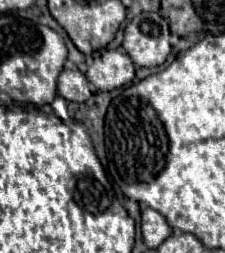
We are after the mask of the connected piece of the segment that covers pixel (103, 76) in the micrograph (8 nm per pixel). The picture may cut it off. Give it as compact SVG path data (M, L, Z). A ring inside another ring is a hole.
M97 51L87 69L87 79L99 91L113 91L117 87L129 85L135 77L135 67L125 51Z

